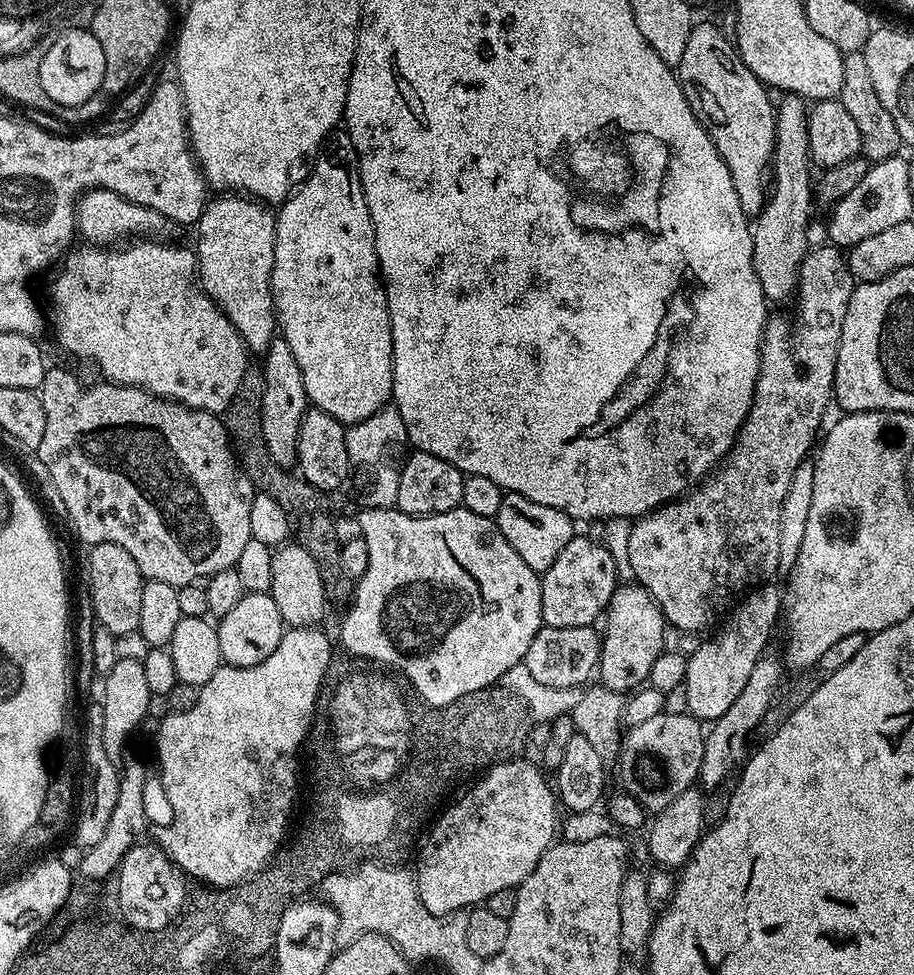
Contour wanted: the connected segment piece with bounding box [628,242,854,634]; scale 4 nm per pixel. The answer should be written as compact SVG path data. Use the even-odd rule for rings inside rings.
M824 242L821 248L813 247L804 255L800 276L796 280L796 317L787 320L784 316L772 314L764 325L764 337L760 343L760 373L752 405L736 435L732 451L726 457L732 468L717 467L679 500L647 512L633 523L628 549L635 583L648 591L654 602L658 602L665 621L671 627L673 624L677 633L700 634L704 632L703 628L711 629L737 603L738 598L771 581L775 577L772 575L779 570L780 511L792 488L796 467L803 462L808 451L813 451L824 411L834 400L832 387L842 322L846 318L846 306L850 306L853 287L845 253L835 244Z

